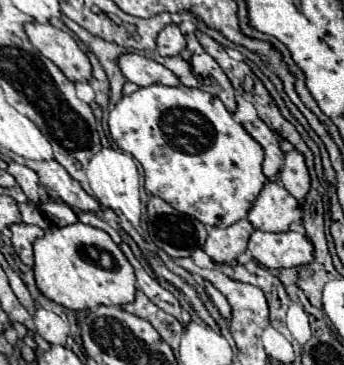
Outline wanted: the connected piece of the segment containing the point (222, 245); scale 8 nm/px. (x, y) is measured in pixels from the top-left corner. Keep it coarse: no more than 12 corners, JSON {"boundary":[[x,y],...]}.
{"boundary":[[254,226],[210,228],[202,250],[218,264],[246,252]]}

